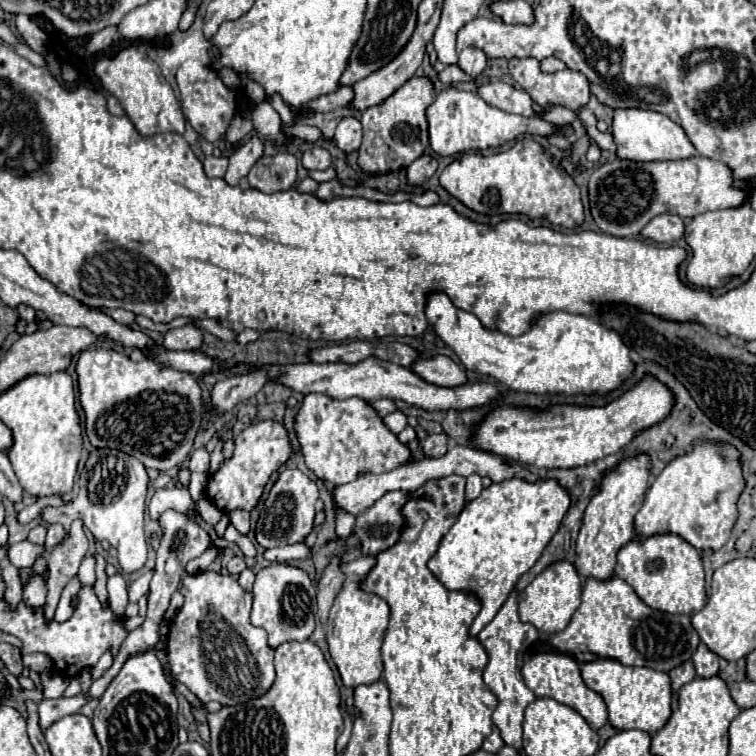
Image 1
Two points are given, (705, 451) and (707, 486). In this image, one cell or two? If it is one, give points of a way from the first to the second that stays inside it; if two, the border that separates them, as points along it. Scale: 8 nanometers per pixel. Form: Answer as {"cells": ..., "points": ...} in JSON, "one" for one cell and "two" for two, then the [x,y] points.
{"cells":"one","points":[[712,477]]}

